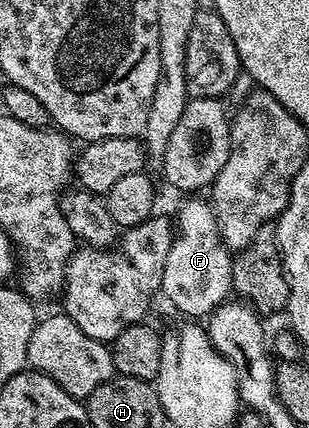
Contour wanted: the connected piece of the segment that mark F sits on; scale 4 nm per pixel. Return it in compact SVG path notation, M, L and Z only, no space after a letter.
M189 197L185 204L175 214L175 234L171 253L167 253L163 265L160 294L169 298L169 303L177 311L182 311L185 317L208 317L216 307L221 306L230 298L233 291L233 255L225 242L221 240L217 218L212 206L205 203L201 197Z

